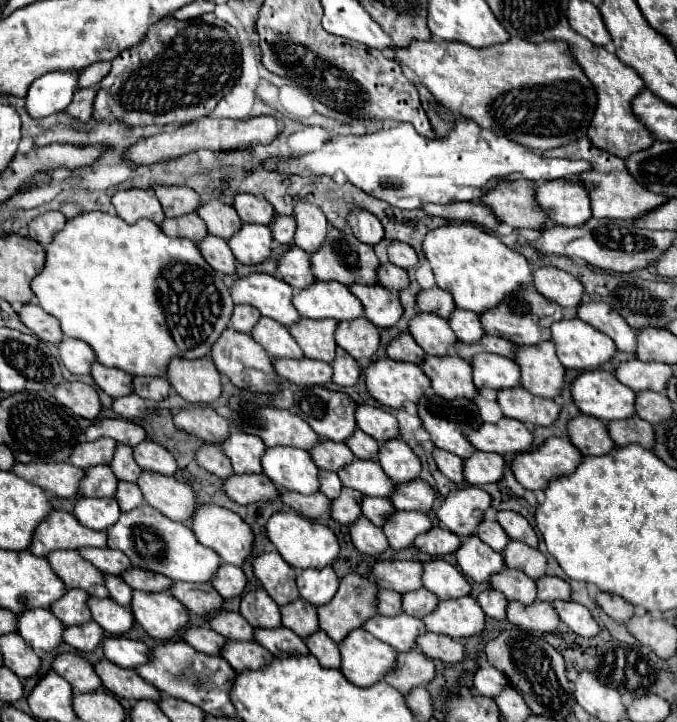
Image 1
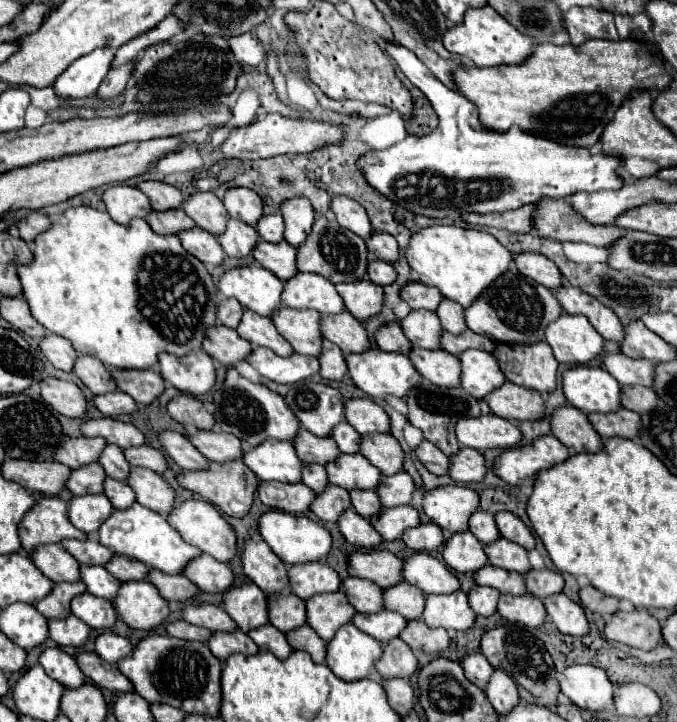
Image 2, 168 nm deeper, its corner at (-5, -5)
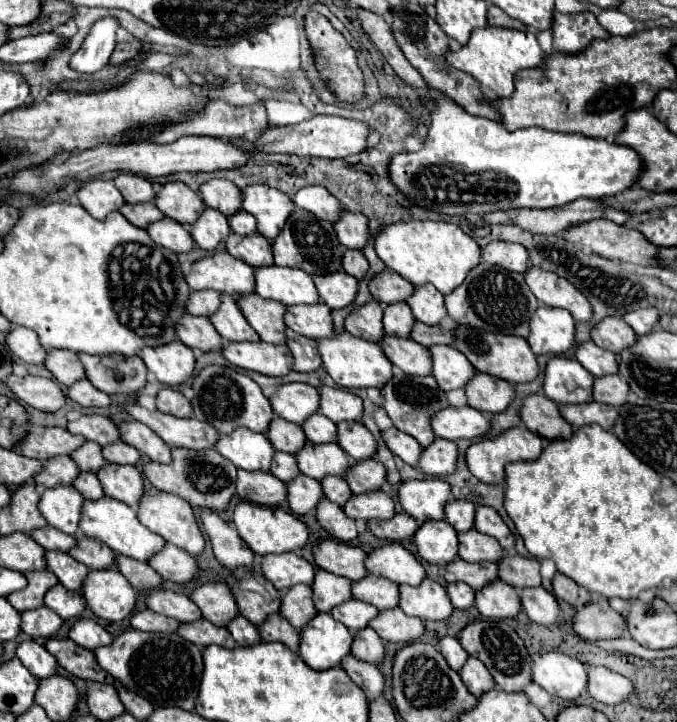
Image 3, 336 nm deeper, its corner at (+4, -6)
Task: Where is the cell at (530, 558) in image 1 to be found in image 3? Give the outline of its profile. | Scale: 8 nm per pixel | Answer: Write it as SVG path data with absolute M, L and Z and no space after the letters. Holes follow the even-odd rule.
M475 529L459 533L459 557L469 563L497 563L503 559L505 551L499 547L499 541L483 535Z

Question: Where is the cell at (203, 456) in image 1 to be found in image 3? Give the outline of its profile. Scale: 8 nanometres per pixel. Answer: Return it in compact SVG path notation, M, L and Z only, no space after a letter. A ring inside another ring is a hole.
M127 421L119 425L119 431L125 443L151 457L151 461L171 463L171 447L167 447L163 439L159 439L159 435L155 435L155 431L151 431L147 425L139 421Z

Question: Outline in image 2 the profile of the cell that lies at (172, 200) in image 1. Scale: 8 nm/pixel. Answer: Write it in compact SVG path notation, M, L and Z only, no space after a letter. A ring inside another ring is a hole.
M140 182L136 188L148 196L152 210L180 208L180 202L184 200L182 192L176 186L170 186L164 182Z

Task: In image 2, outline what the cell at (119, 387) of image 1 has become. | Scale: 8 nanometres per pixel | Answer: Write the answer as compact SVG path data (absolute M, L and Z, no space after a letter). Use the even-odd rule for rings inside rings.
M78 356L74 362L72 370L82 384L92 392L92 394L106 394L116 390L116 382L112 382L112 376L108 374L108 368L90 356Z

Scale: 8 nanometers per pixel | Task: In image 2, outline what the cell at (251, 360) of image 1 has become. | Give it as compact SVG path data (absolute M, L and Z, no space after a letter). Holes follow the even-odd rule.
M216 324L212 328L206 330L206 338L202 342L202 348L216 360L220 360L224 366L230 366L232 362L244 360L250 350L252 344L244 342L244 338L240 338L236 334L236 330Z

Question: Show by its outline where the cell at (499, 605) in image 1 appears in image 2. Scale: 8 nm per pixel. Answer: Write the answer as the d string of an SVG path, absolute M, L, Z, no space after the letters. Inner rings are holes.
M474 586L468 592L468 604L476 614L482 616L492 616L496 612L496 602L498 602L500 592L492 590L488 586Z

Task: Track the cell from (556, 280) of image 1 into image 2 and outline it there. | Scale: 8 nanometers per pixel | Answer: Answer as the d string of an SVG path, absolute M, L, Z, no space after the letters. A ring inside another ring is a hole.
M520 252L520 254L514 254L512 260L522 274L534 278L538 284L542 284L550 290L560 288L560 284L562 284L560 272L556 270L556 264L550 258L546 258L544 254Z

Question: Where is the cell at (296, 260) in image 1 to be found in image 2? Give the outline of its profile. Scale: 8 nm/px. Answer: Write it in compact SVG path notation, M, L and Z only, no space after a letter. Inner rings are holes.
M258 240L258 244L252 248L254 260L270 270L274 276L278 276L282 282L292 278L296 270L296 248L288 242L264 242Z

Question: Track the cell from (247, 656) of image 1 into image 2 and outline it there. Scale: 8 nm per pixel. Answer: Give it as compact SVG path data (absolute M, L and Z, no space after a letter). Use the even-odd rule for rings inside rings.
M234 630L234 632L212 632L212 636L208 638L208 646L210 646L212 654L218 660L222 660L222 662L230 654L236 654L236 652L242 652L242 654L248 654L248 656L258 652L258 646L242 630Z

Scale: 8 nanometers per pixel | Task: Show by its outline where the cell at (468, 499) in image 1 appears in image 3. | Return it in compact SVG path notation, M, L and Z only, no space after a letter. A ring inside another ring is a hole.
M443 479L405 481L399 487L399 503L417 523L445 519L445 505L451 499L451 487Z

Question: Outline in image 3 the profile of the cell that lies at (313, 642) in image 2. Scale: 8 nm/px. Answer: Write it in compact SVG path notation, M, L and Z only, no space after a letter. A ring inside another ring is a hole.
M271 615L263 625L259 625L259 633L263 641L281 641L291 651L299 653L299 631L295 631L281 615Z

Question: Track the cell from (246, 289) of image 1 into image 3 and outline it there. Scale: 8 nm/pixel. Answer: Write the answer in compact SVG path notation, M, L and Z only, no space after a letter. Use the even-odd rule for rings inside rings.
M215 251L213 255L197 261L185 279L193 291L213 289L227 293L235 301L243 295L255 293L255 269L241 259L235 259L227 251Z

